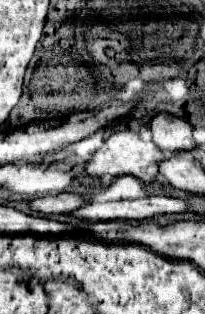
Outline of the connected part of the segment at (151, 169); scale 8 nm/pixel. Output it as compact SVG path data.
M120 130L120 132L112 132L112 136L104 142L104 148L100 148L92 160L86 164L86 172L90 176L124 176L124 174L132 174L138 180L142 180L144 184L150 184L156 180L158 176L158 162L166 160L168 156L154 144L154 142L144 142L136 132L130 130Z

